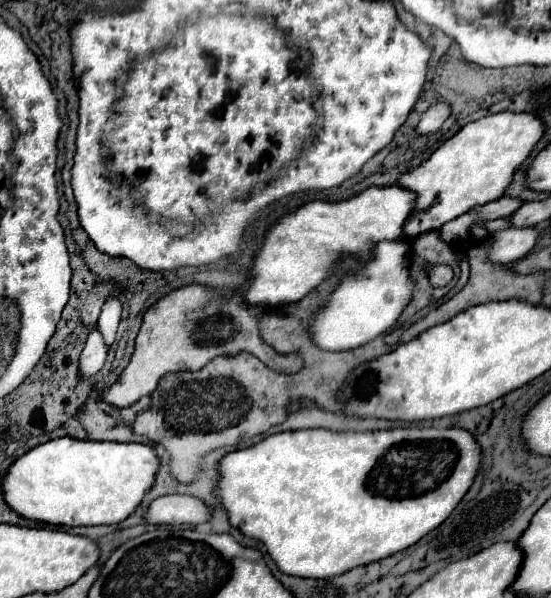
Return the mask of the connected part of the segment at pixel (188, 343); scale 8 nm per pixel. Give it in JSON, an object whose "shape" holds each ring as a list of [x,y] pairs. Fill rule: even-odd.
{"shape":[[[199,284],[183,286],[167,294],[147,310],[135,340],[133,358],[119,376],[119,380],[105,390],[105,402],[121,408],[131,406],[141,396],[153,394],[159,380],[169,372],[201,370],[217,356],[233,356],[241,352],[251,352],[275,372],[291,374],[301,370],[303,360],[299,354],[277,354],[269,344],[265,344],[259,334],[259,314],[261,308],[245,304],[243,290],[237,290],[229,298],[223,298],[219,302],[215,300],[213,288]]]}

